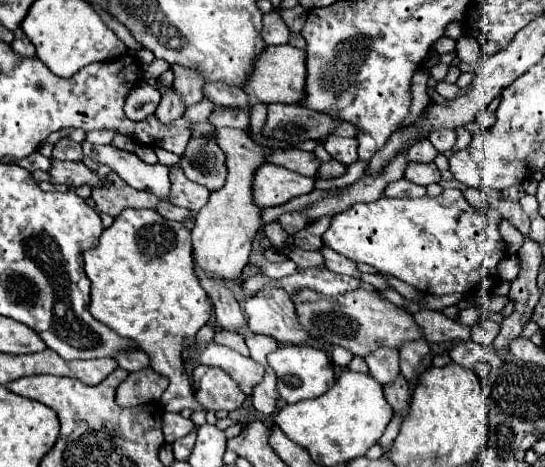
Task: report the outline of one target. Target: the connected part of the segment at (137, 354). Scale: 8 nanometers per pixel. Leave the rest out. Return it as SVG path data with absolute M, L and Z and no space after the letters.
M127 351L127 353L119 353L117 363L121 369L129 371L129 373L137 373L139 369L149 369L151 361L149 355L145 355L145 351Z

